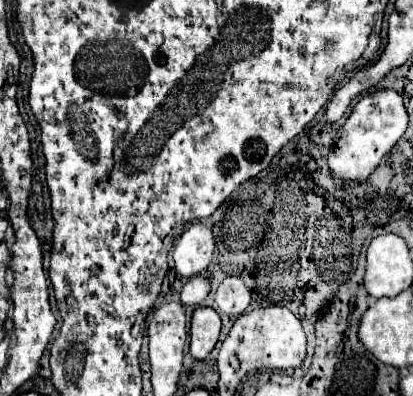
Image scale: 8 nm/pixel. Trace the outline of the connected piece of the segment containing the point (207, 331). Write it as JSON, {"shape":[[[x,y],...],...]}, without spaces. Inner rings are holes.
{"shape":[[[197,306],[191,316],[191,356],[205,360],[219,340],[221,318],[213,308]]]}

